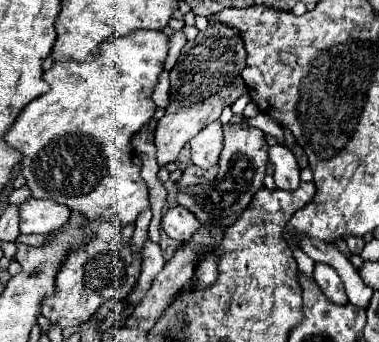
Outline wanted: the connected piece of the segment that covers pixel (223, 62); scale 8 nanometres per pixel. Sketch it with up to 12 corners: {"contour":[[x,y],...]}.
{"contour":[[209,24],[171,70],[159,166],[247,92],[235,28]]}

